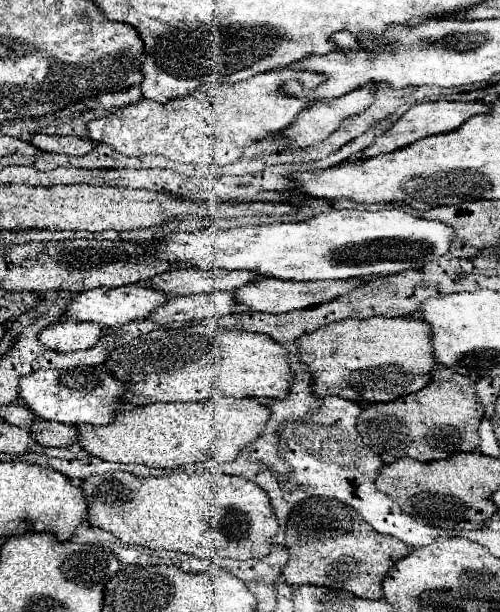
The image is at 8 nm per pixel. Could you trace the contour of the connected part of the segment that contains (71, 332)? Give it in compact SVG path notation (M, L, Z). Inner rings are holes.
M78 321L52 323L38 333L40 345L54 351L78 351L96 345L104 337L104 329L98 325L82 325Z

